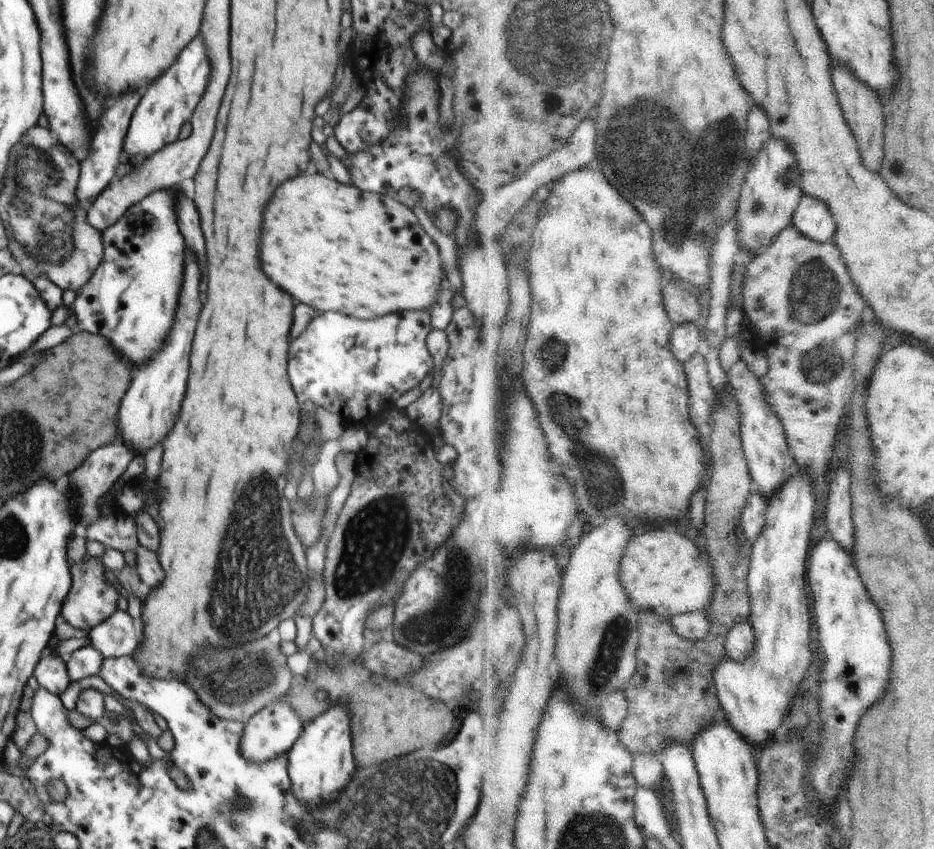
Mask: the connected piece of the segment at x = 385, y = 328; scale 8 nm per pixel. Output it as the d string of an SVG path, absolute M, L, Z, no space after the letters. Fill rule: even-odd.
M430 309L394 312L370 320L337 312L316 314L306 330L290 342L288 378L296 392L301 414L316 420L316 408L335 410L342 418L362 423L395 408L396 400L418 386L435 367L428 352L427 336L432 332Z

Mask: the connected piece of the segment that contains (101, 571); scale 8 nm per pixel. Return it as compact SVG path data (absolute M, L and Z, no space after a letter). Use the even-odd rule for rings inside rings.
M84 556L80 564L72 564L72 584L68 596L62 604L62 617L82 632L90 632L97 624L106 620L117 608L119 598L118 589L106 580L106 568L101 558Z

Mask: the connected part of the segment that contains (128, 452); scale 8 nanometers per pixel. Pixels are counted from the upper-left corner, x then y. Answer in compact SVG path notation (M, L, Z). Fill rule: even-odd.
M118 439L116 443L97 448L96 452L92 452L92 456L88 456L88 460L84 460L84 464L80 468L76 468L70 474L70 482L76 486L76 490L80 494L80 500L76 500L74 506L80 512L82 524L88 524L88 522L92 522L93 517L98 518L101 515L98 500L113 488L114 483L126 472L130 461L136 457L132 448L128 448L122 439Z

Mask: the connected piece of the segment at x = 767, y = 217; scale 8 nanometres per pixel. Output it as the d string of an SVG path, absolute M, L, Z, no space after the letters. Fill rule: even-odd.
M770 138L751 166L737 214L740 220L740 246L744 253L764 253L784 230L790 228L804 198L802 176L804 172L798 166L798 156L792 146Z

